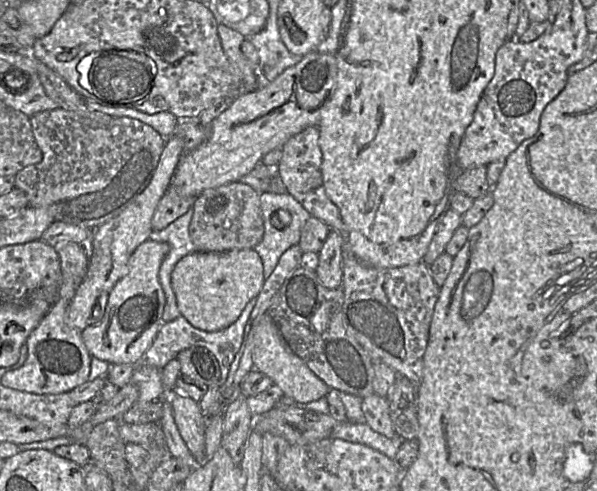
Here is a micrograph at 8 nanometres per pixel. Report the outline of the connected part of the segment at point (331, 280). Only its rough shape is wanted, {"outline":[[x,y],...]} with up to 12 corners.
{"outline":[[331,230],[315,273],[328,289],[343,281],[344,238]]}

